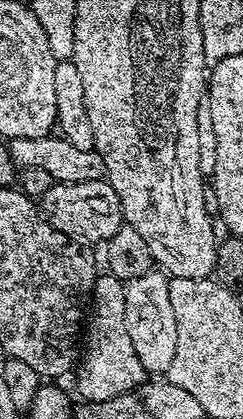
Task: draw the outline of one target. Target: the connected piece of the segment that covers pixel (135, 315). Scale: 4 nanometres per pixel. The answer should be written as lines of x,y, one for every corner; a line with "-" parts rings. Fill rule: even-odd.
152,271
126,282
123,298
125,327
129,331
129,339
133,339
137,359
141,359
148,375
166,375
169,363
173,363
173,355
177,352
177,319
173,319
173,303
169,303
168,274

